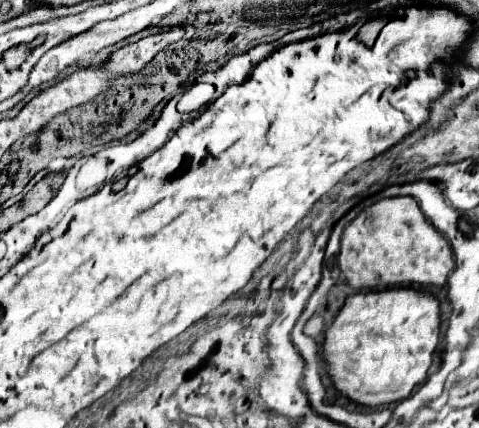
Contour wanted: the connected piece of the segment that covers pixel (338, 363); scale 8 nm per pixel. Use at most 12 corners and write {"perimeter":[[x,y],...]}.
{"perimeter":[[434,295],[346,297],[322,333],[332,385],[406,399],[440,335]]}

